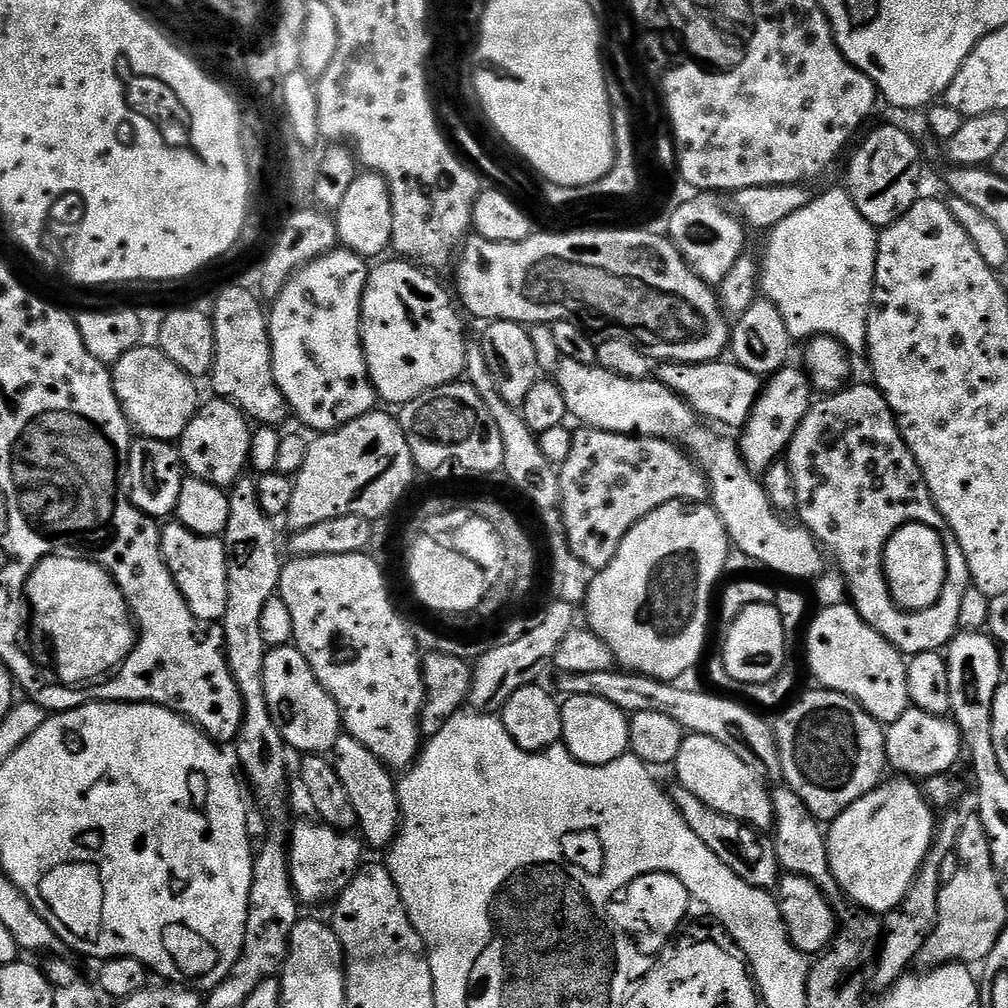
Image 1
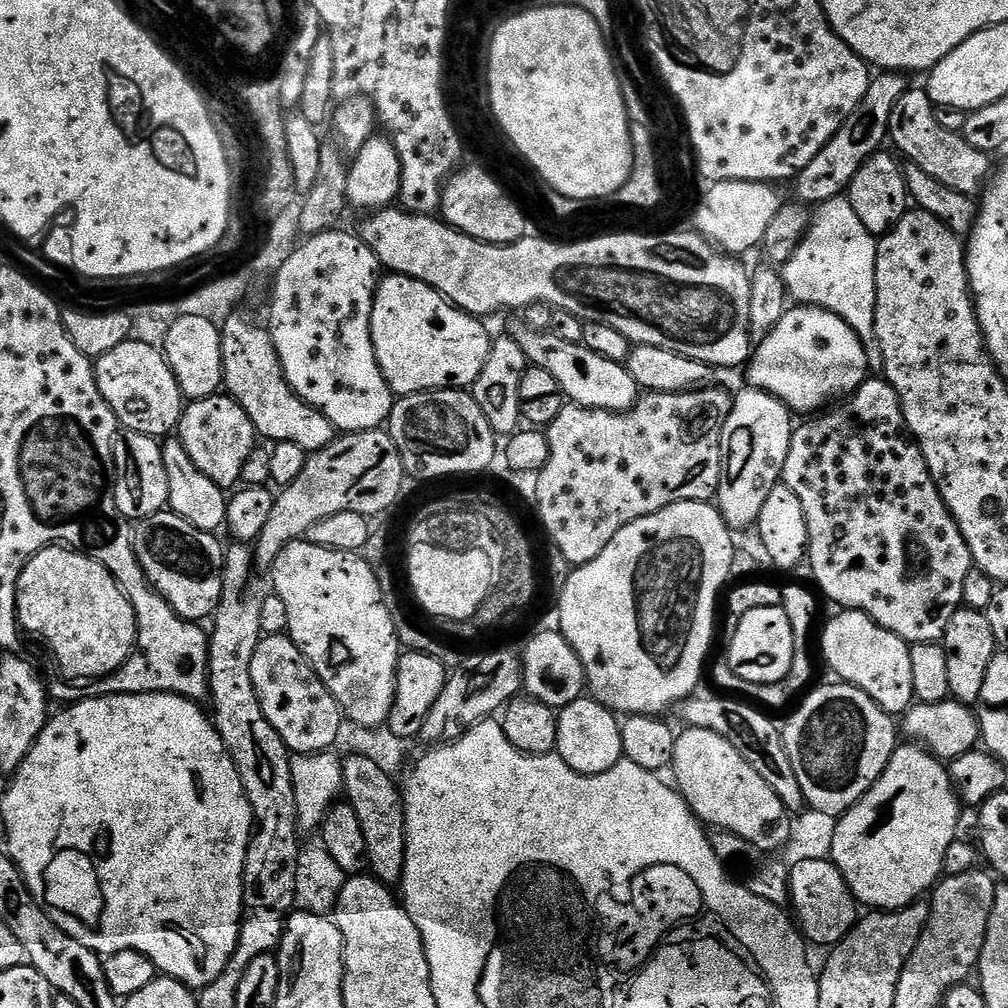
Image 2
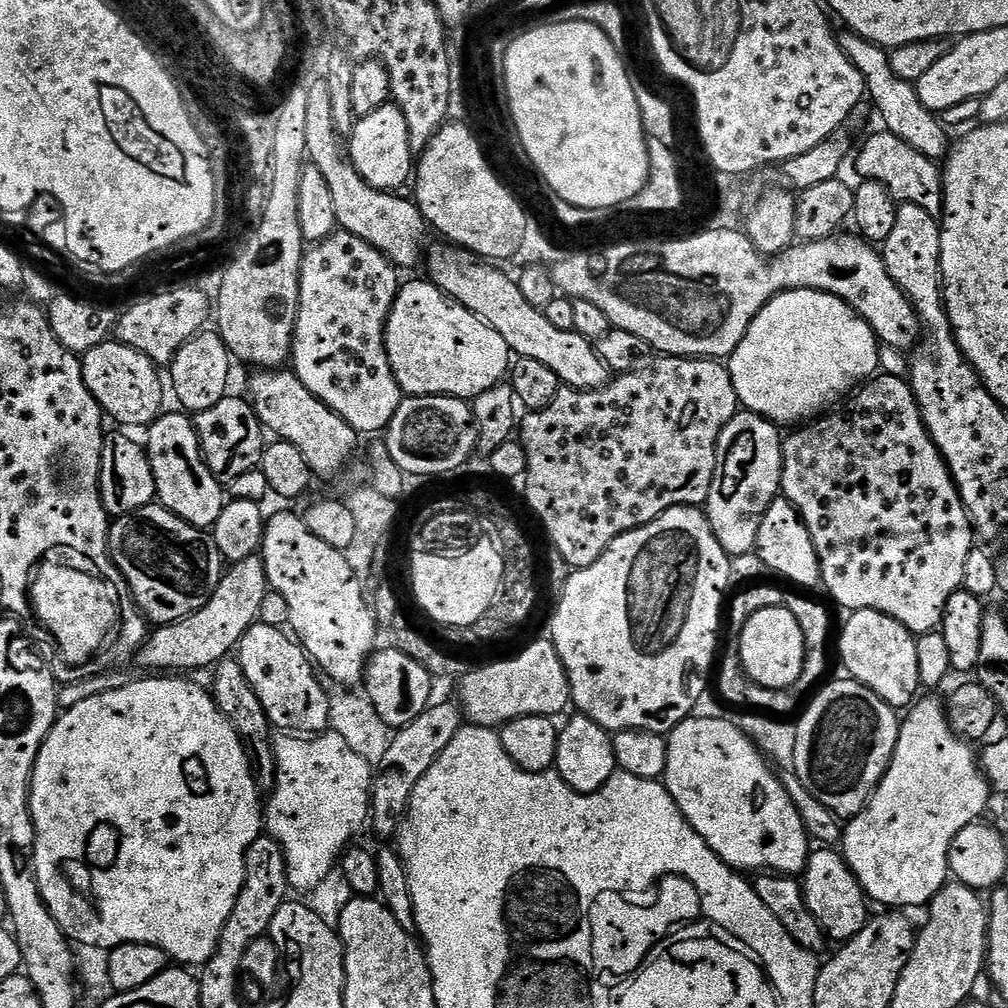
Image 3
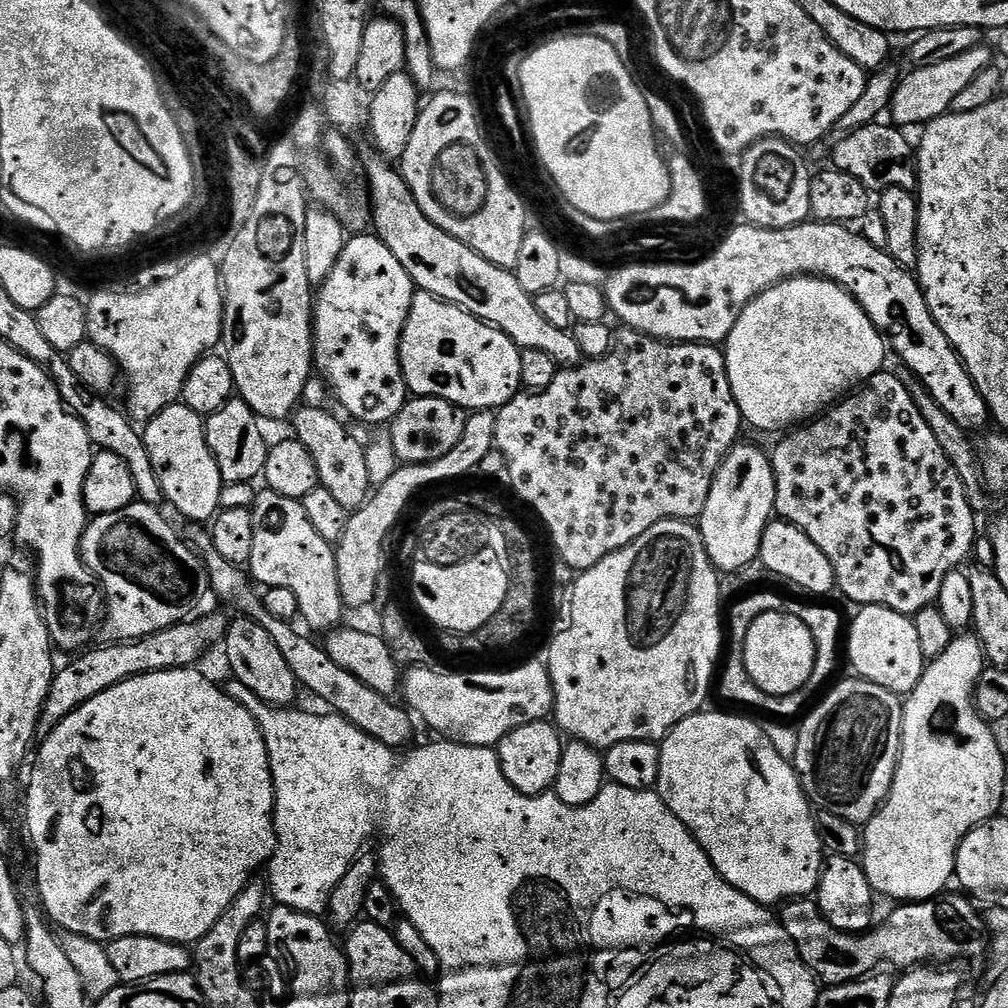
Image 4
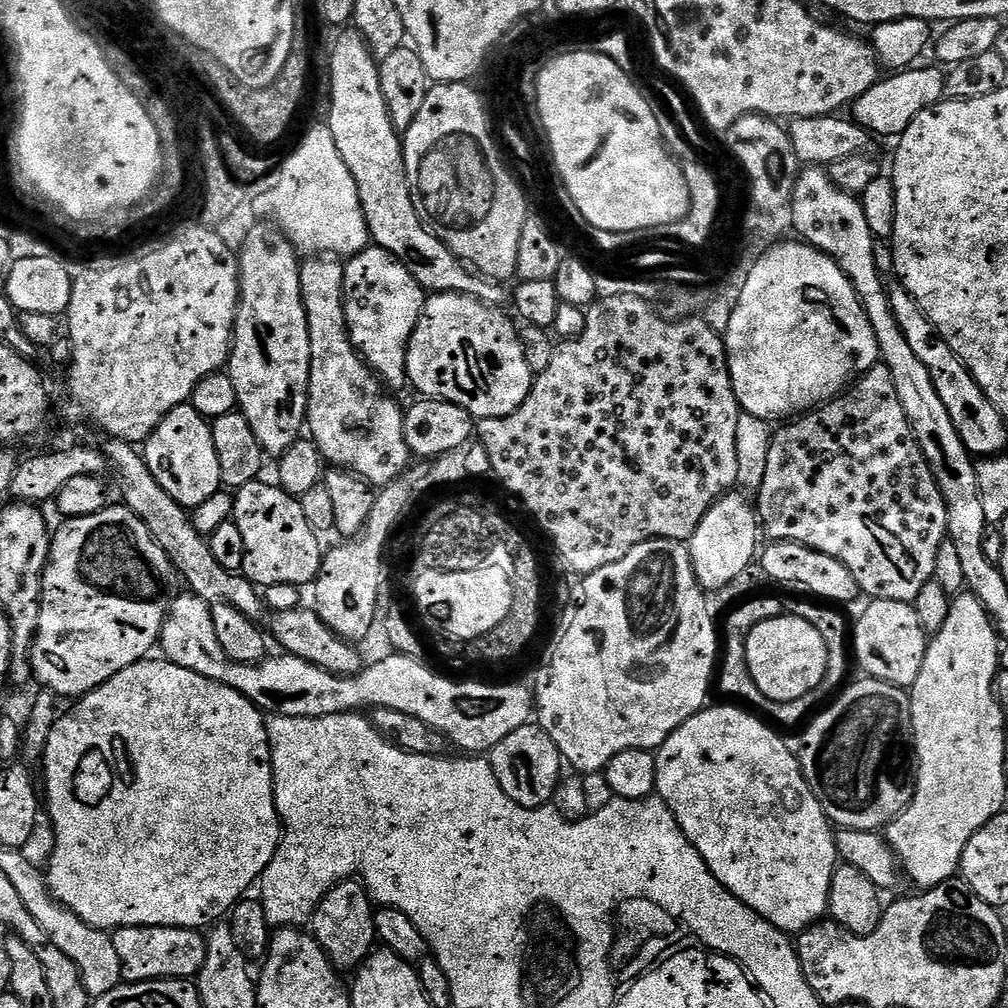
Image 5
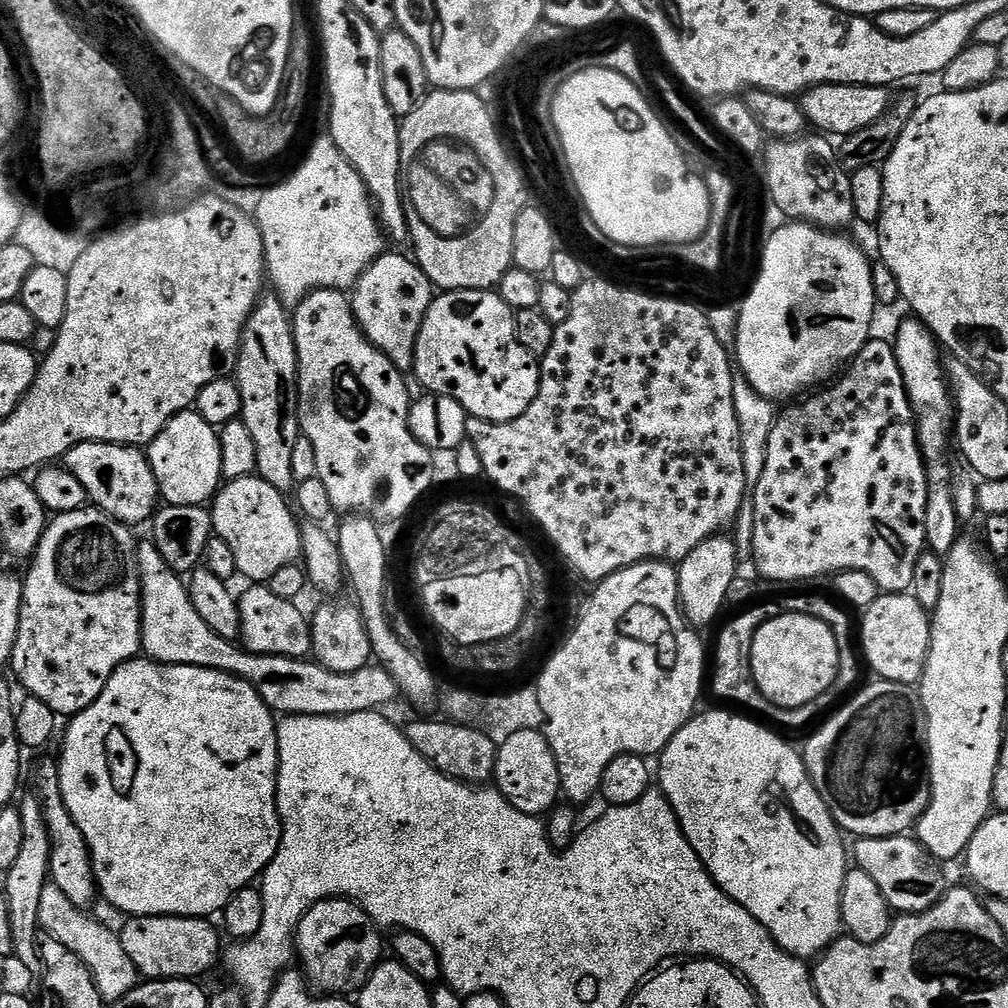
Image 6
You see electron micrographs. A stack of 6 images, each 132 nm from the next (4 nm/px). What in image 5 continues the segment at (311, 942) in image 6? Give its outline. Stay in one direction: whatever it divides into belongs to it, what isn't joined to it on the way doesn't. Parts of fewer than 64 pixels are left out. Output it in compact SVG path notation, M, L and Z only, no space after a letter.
M349 878L343 880L341 884L334 885L313 912L310 931L337 969L359 968L373 951L378 940L374 901L369 896L368 889L356 878Z

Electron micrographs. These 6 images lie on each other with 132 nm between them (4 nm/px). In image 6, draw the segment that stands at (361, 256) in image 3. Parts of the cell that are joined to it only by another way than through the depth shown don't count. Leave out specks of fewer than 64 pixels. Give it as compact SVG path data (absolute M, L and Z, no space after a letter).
M385 254L378 257L362 274L362 278L351 289L352 313L356 315L356 324L364 331L364 337L373 344L400 372L408 374L413 371L416 363L416 343L418 334L422 330L422 322L430 310L434 299L432 283L426 278L426 274L420 269L415 259L404 256L391 256Z

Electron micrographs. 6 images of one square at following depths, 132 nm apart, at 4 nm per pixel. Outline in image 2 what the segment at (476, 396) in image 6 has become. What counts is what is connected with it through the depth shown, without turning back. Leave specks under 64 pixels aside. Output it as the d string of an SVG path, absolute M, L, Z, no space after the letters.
M388 274L377 283L372 311L372 341L378 366L397 397L413 396L416 392L435 392L442 388L471 389L486 366L493 337L484 329L483 319L463 312L437 292L409 276Z

